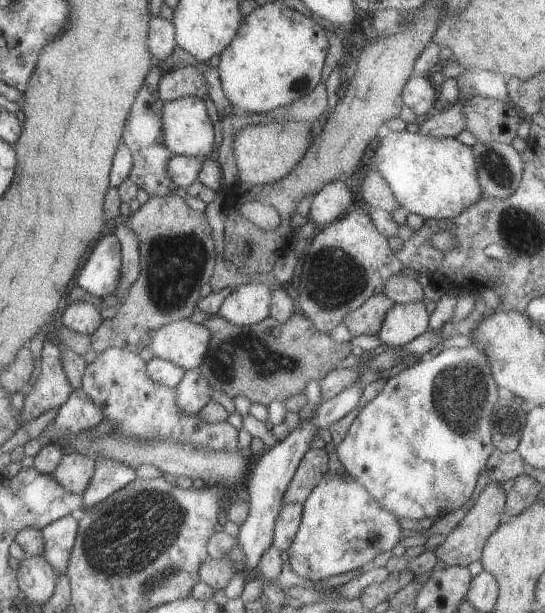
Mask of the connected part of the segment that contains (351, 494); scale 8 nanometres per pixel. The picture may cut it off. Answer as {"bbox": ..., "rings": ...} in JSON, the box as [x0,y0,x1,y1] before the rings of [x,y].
{"bbox":[286,472,402,582],"rings":[[[326,472],[303,502],[298,530],[286,550],[290,568],[296,576],[318,582],[365,564],[370,566],[377,554],[391,549],[402,538],[397,518],[381,509],[352,477]]]}

